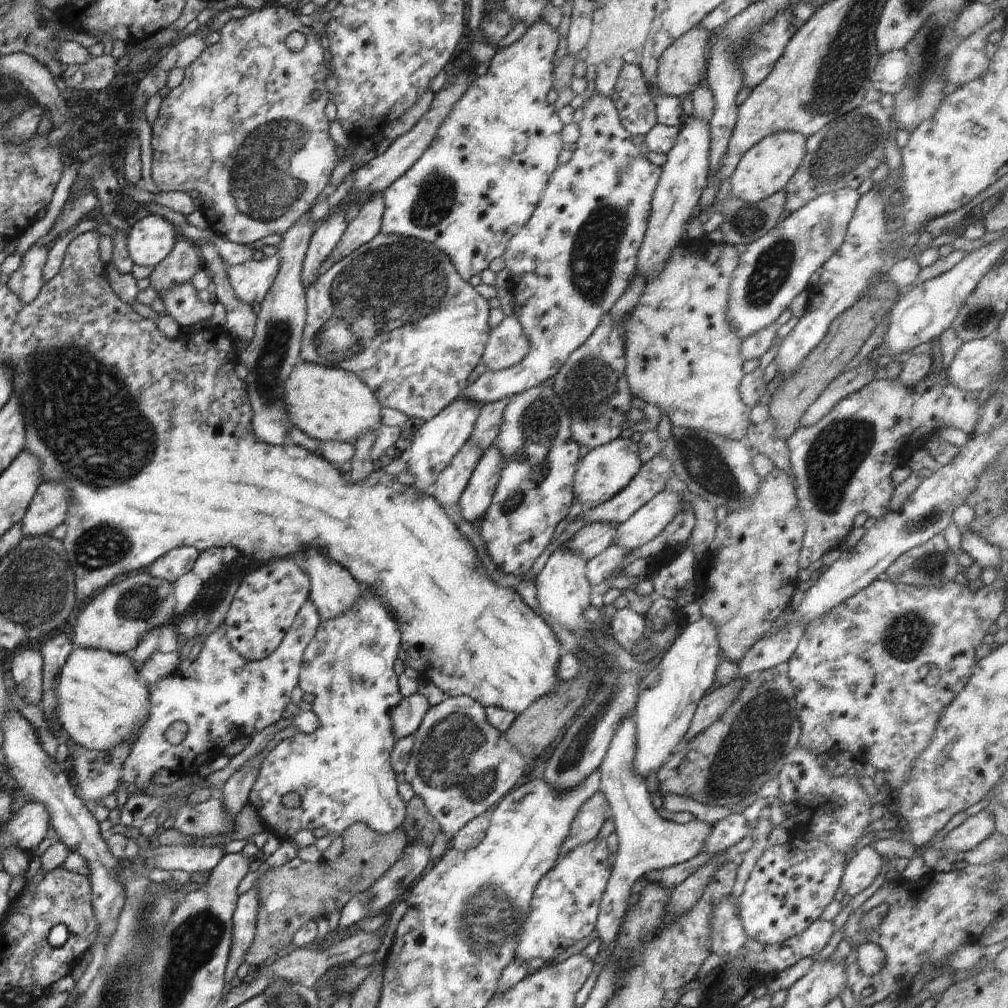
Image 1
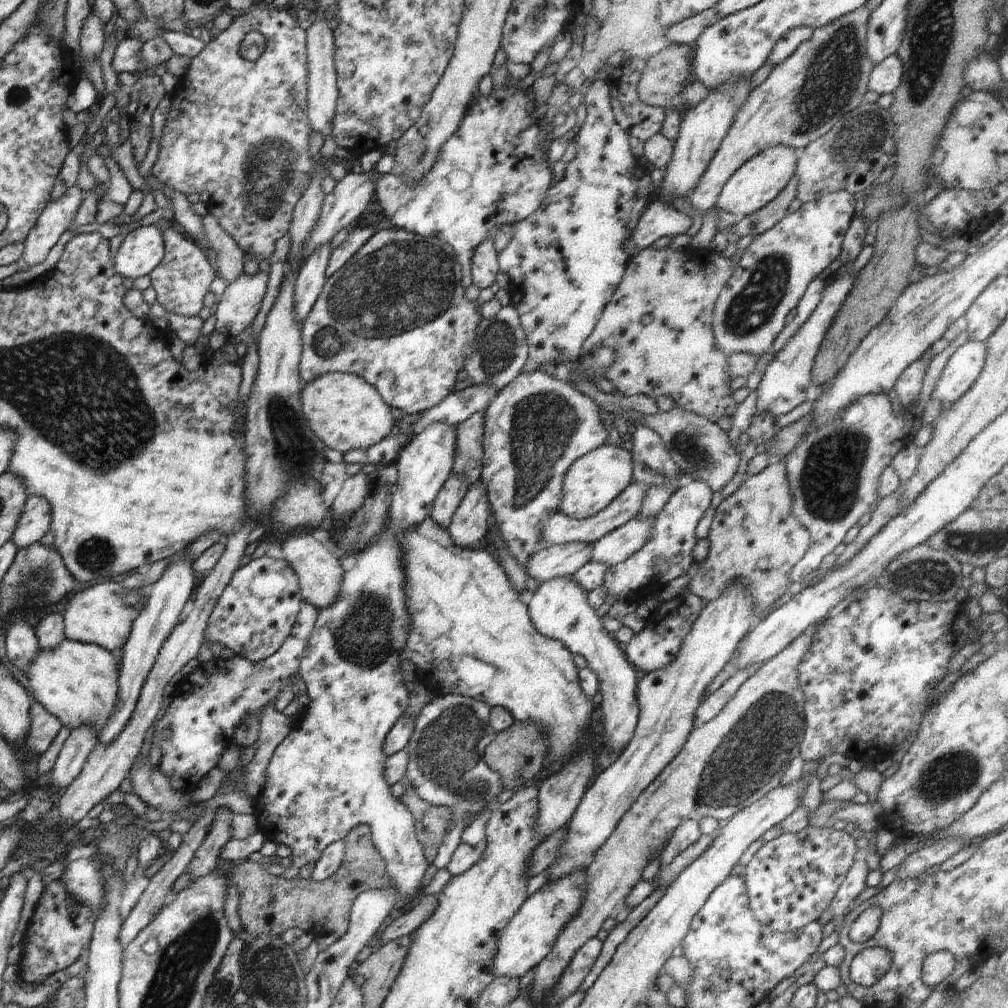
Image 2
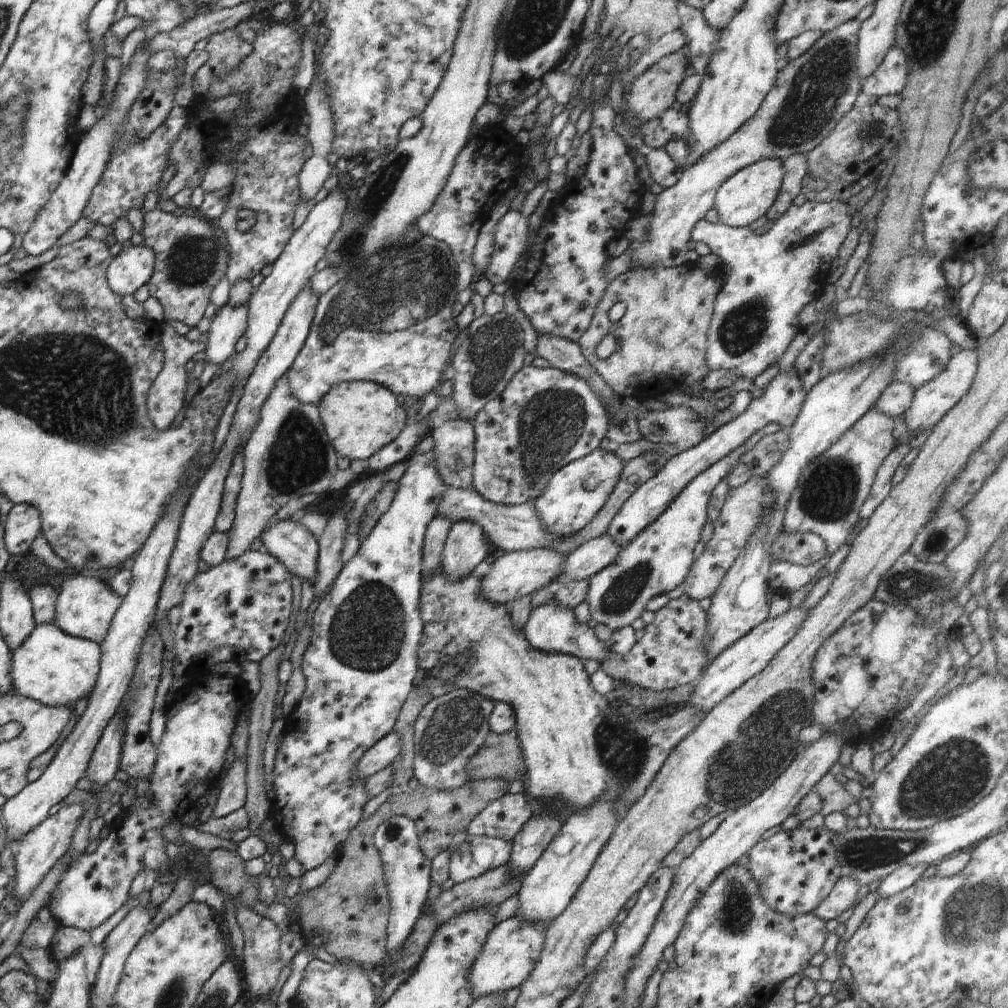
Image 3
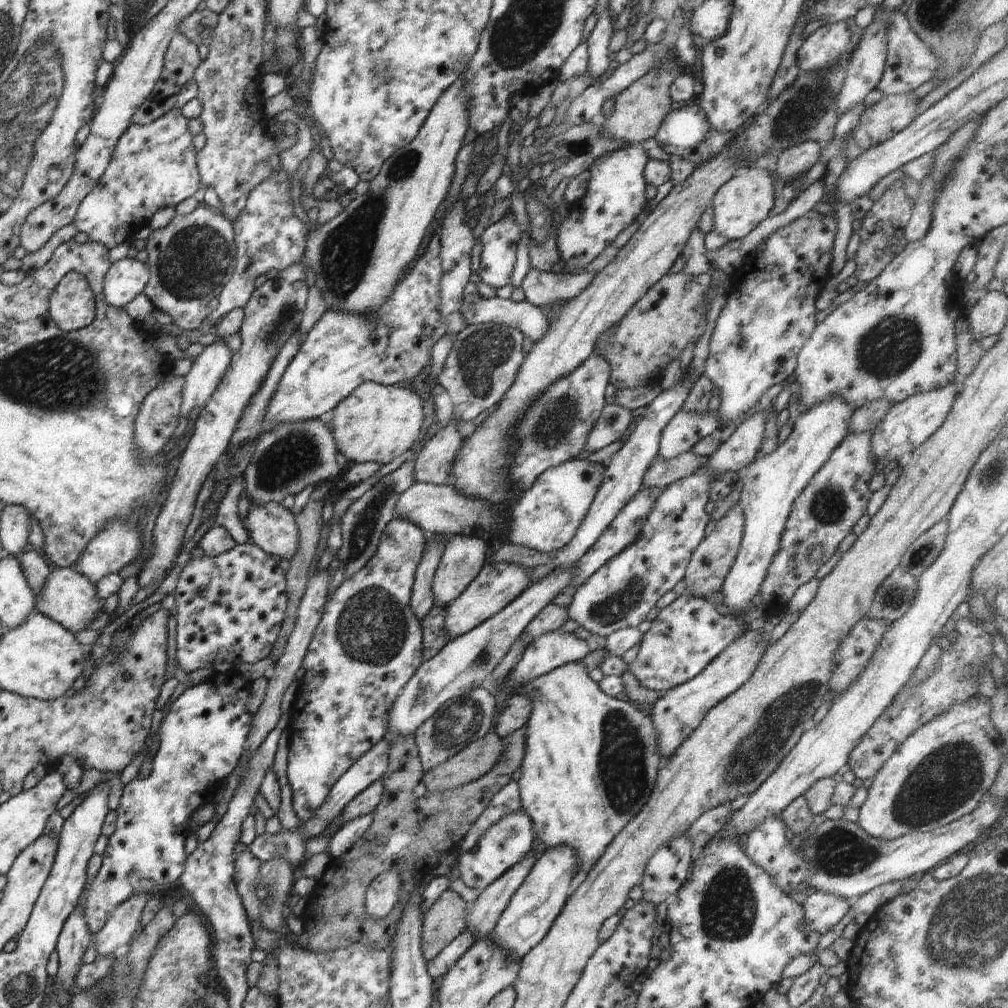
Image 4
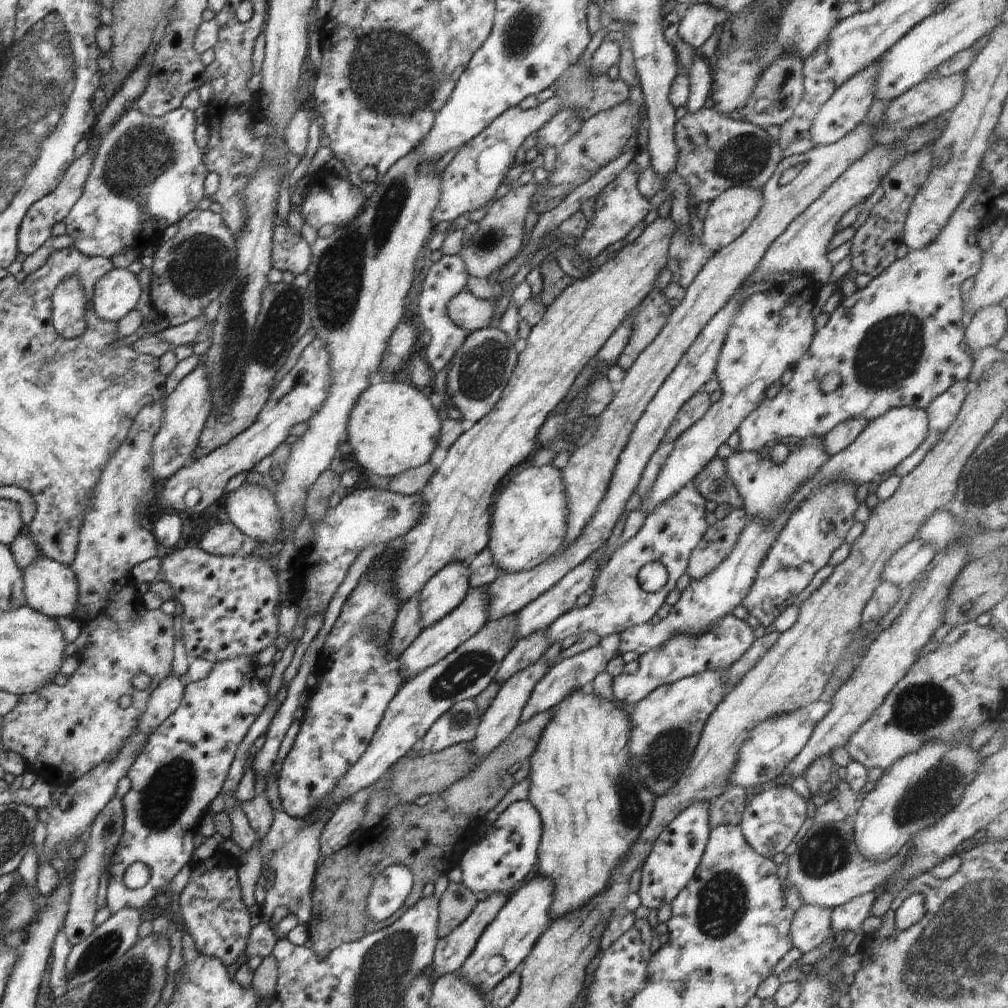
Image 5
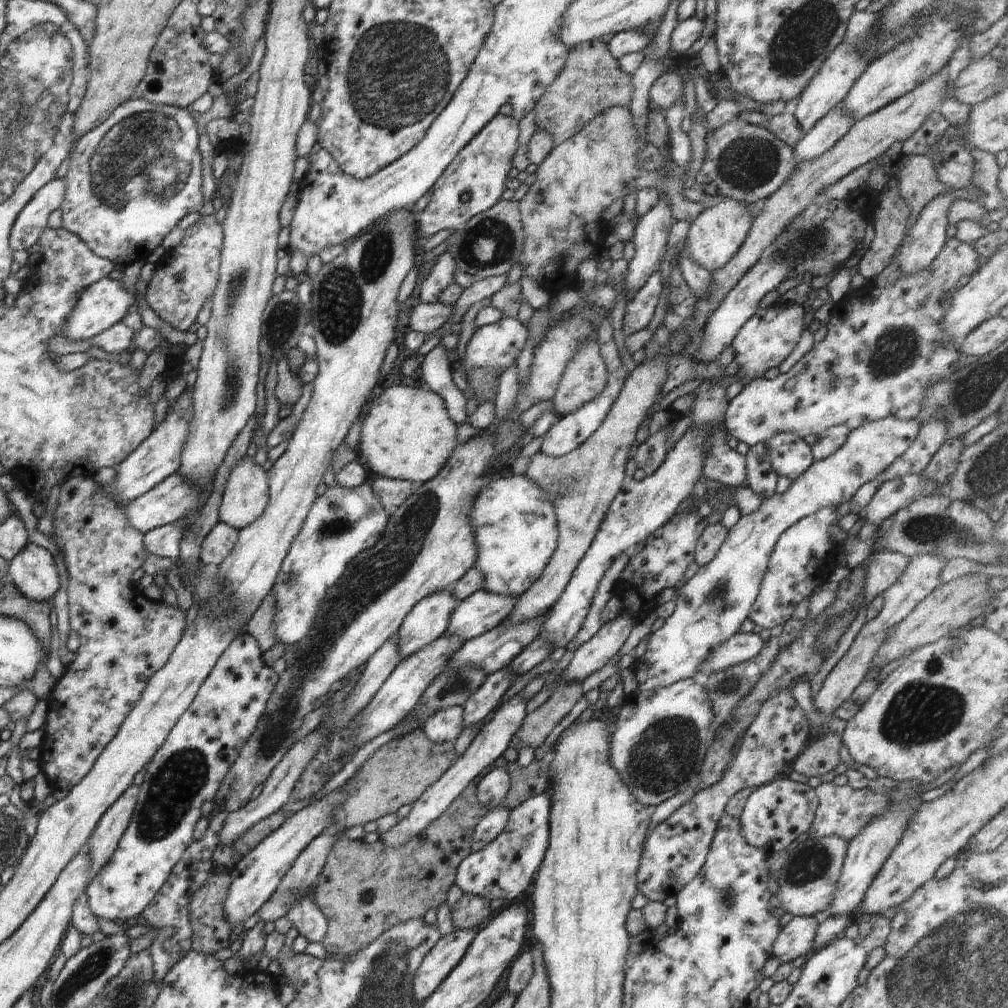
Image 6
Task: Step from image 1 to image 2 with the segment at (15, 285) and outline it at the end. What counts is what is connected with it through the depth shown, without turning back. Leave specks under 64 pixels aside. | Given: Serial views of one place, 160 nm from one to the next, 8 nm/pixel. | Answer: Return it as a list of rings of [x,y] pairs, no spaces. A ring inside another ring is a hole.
[[[75,184],[60,199],[47,204],[23,242],[24,251],[20,258],[25,267],[30,268],[46,260],[60,236],[69,230],[85,196],[86,193]]]

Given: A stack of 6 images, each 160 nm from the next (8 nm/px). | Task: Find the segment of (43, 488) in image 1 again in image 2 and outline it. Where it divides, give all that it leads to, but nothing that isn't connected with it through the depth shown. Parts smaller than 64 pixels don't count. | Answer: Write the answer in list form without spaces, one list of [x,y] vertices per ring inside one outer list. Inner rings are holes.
[[[32,495],[23,506],[12,540],[18,549],[38,542],[50,530],[51,506],[46,498]]]

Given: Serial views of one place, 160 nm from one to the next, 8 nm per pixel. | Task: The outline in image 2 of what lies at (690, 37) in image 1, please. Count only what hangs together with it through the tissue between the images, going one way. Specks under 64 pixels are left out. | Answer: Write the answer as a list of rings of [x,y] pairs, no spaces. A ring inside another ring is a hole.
[[[670,43],[666,48],[647,59],[640,80],[637,82],[637,93],[640,100],[650,106],[663,109],[675,105],[688,82],[693,79],[692,56],[692,46]]]

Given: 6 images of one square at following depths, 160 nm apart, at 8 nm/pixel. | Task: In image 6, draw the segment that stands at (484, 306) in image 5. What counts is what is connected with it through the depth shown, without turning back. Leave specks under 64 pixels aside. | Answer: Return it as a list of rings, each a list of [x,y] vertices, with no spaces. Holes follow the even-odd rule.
[[[440,301],[432,304],[420,303],[418,306],[414,304],[408,327],[411,331],[430,335],[438,328],[442,328],[446,322],[450,322],[452,310],[454,310],[454,305],[442,304]]]

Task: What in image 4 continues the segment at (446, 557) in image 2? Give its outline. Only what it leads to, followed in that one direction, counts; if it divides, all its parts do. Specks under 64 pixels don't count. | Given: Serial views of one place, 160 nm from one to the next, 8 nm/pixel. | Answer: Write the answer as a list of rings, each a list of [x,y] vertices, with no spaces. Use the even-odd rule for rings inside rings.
[[[433,605],[426,616],[423,616],[421,625],[424,627],[423,658],[434,658],[439,650],[448,641],[445,631],[447,608]],[[572,661],[545,675],[525,682],[525,685],[514,685],[512,695],[524,695],[528,697],[531,704],[531,713],[528,722],[525,724],[525,755],[521,766],[521,778],[517,782],[519,786],[521,808],[531,818],[533,822],[534,833],[547,848],[554,848],[556,845],[570,845],[576,849],[579,856],[579,871],[587,866],[591,868],[597,863],[597,860],[604,854],[606,847],[613,841],[613,838],[643,809],[648,802],[648,797],[655,787],[657,772],[662,764],[661,754],[657,745],[657,734],[655,733],[654,723],[648,710],[637,707],[632,702],[616,699],[606,695],[598,683],[592,680],[588,675],[589,671],[580,661]]]

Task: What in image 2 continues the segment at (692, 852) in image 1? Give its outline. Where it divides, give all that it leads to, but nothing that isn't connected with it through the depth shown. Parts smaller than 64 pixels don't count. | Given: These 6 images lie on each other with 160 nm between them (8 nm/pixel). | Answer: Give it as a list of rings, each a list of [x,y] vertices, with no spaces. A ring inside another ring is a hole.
[[[574,575],[541,582],[537,590],[526,597],[525,603],[535,629],[549,639],[560,641],[574,654],[584,656],[587,667],[598,676],[605,745],[610,752],[619,755],[631,741],[639,719],[636,685],[640,674],[629,663],[625,648],[608,635],[597,611],[588,603],[587,592],[575,581]]]

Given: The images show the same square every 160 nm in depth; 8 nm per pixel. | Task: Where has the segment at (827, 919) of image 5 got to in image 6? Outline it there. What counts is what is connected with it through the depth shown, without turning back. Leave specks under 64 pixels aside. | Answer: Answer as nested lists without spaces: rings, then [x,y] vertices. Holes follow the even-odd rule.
[[[813,916],[794,917],[777,936],[773,944],[773,956],[783,963],[800,956],[810,956],[815,951],[815,932],[819,923]]]

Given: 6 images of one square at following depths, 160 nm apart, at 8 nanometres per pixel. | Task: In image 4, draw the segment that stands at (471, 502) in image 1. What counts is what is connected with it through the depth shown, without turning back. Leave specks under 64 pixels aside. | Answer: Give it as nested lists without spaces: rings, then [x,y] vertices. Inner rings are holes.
[[[470,532],[454,535],[445,544],[443,555],[433,578],[432,592],[435,598],[434,605],[448,608],[449,604],[455,598],[458,598],[479,575],[481,568],[486,562],[488,562],[486,558],[486,543],[484,543],[479,535],[470,535]]]

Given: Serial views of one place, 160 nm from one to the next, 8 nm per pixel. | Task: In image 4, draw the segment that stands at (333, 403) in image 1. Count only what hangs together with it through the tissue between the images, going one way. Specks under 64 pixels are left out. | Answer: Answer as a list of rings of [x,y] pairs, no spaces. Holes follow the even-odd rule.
[[[363,382],[332,409],[332,434],[337,451],[356,463],[377,462],[382,466],[394,460],[418,438],[425,404],[408,389]]]

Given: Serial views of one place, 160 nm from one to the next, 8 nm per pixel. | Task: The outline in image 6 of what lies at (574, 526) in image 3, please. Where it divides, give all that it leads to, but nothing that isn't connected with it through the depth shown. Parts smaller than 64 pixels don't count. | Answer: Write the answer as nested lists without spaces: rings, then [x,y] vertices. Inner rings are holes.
[[[526,475],[491,478],[472,503],[469,519],[474,531],[477,559],[475,566],[485,578],[482,589],[491,593],[520,596],[542,574],[558,546],[557,516],[546,493]]]

